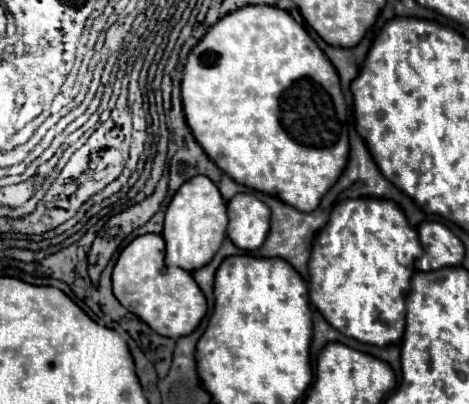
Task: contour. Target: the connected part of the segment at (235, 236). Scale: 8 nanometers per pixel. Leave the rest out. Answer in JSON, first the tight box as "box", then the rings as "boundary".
{"box":[227,194,269,250],"boundary":[[[237,194],[227,202],[231,242],[241,250],[257,250],[269,232],[269,208],[253,194]]]}

